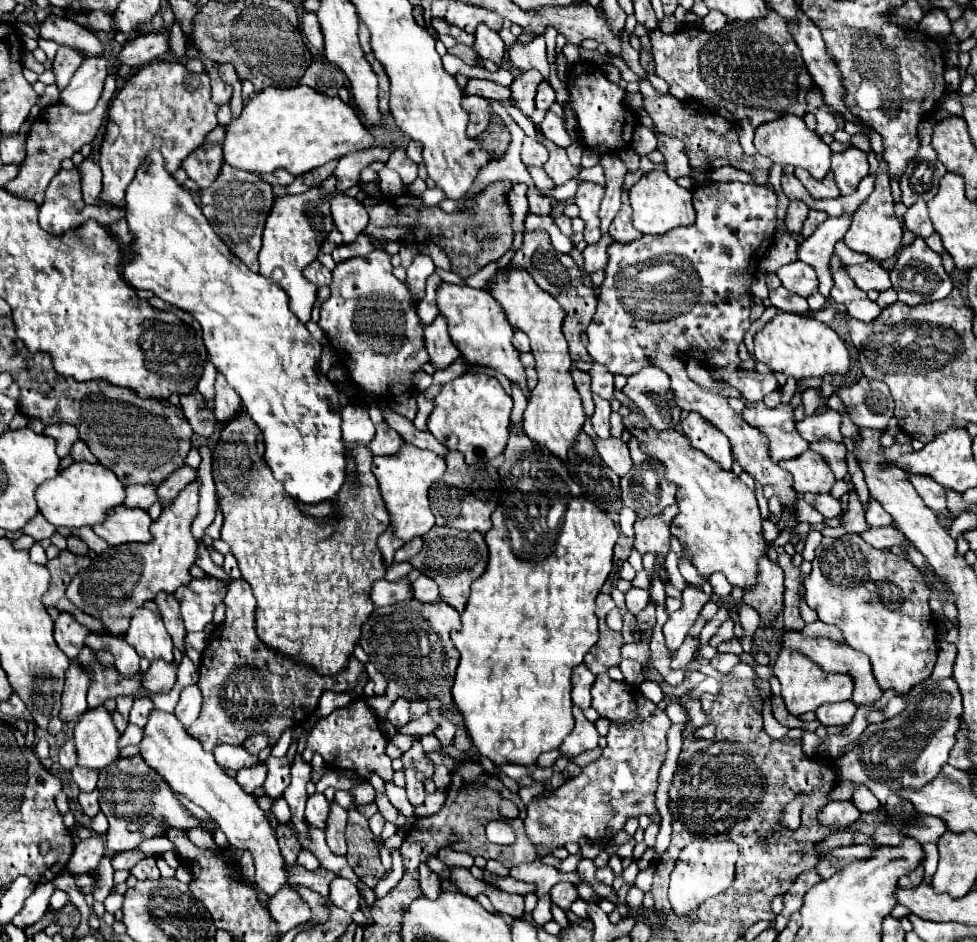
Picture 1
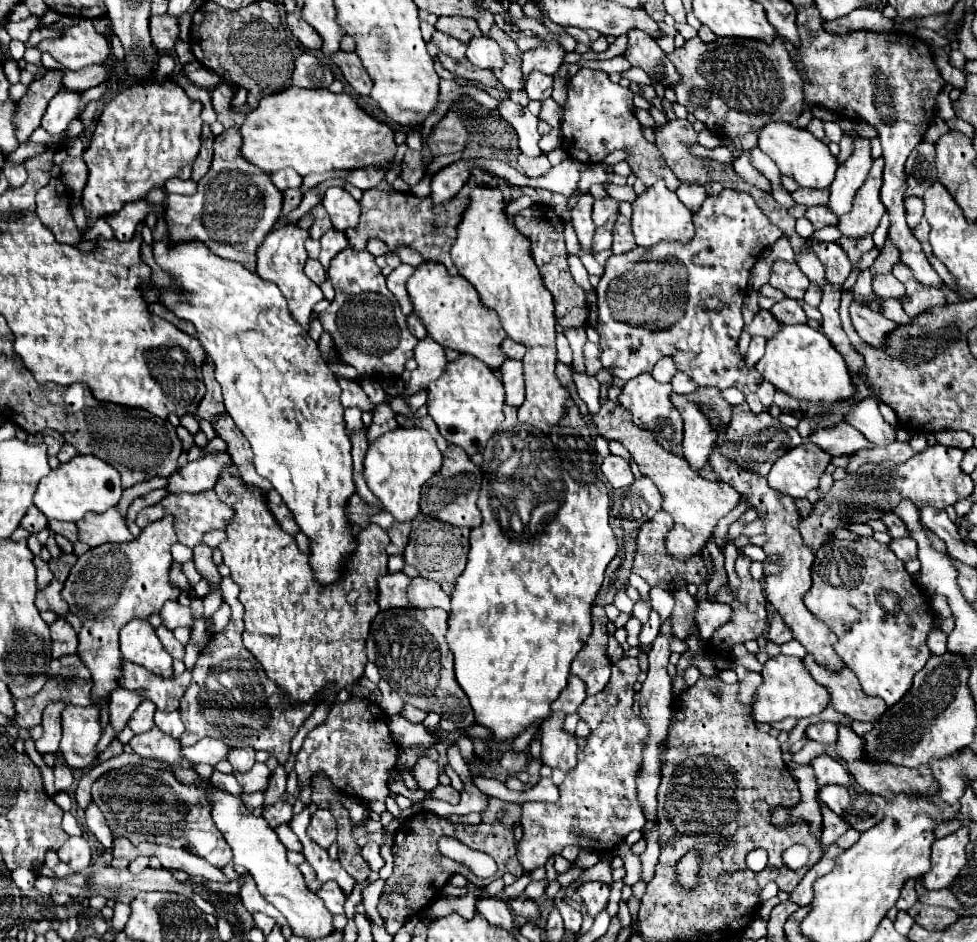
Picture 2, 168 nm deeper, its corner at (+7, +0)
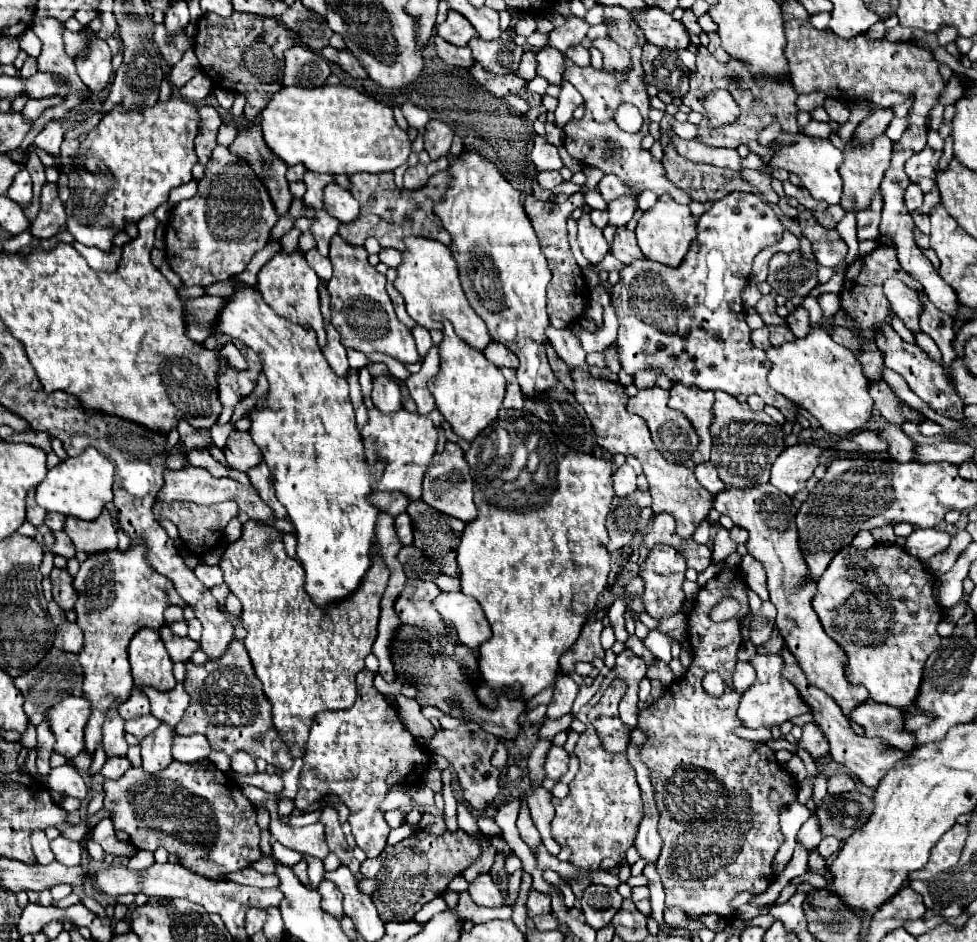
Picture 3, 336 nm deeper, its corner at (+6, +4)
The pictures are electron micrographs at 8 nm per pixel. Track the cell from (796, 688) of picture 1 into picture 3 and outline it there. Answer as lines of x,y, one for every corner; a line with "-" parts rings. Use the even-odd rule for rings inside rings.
754,655
752,667
756,669
758,681
754,681
752,687
742,695
742,701
738,707
738,717
744,721
746,727
752,727
752,729
770,727
774,723
790,721
796,715
810,713
810,705
798,695
798,689
788,679
782,677
784,661
780,655

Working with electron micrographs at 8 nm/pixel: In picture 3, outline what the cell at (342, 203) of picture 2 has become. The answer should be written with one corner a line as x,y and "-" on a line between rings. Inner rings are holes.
336,183
326,185
326,189
324,189
324,205
326,205
326,213
336,217
340,223
352,223
360,215
360,205
352,197
352,193
342,189

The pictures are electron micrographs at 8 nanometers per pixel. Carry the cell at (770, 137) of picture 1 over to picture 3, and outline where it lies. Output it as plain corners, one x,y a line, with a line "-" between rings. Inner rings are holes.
780,131
778,137
772,141
774,155
770,159
772,169
784,169
788,173
796,173
802,181
802,185
810,191
814,199
822,199
828,203
840,203
842,197
842,177
840,177
840,165
844,163
844,155
840,149
836,149
830,139
810,137
806,133
788,133

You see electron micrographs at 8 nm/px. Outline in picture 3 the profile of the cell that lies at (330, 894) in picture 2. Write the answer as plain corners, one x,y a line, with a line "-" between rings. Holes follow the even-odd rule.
322,881
320,885
318,885
318,893
322,895
322,907
330,913
330,915
334,915
334,917
342,917
342,893
338,891
338,887
332,883
332,881

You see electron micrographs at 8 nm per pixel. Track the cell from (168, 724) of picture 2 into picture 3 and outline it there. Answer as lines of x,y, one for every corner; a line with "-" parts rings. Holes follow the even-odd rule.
160,723
160,727
146,737
146,741
140,743
142,747
142,767
146,773
158,773
166,769
172,759
172,739
174,739
174,727

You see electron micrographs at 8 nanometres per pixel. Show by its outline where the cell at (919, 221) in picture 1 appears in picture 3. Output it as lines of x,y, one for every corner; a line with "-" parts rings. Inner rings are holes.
912,183
912,185
906,189
906,195
904,195
904,201
906,201
908,211
916,211
916,209
920,209
920,207
922,207
922,197
924,197
922,189
920,189
918,185

